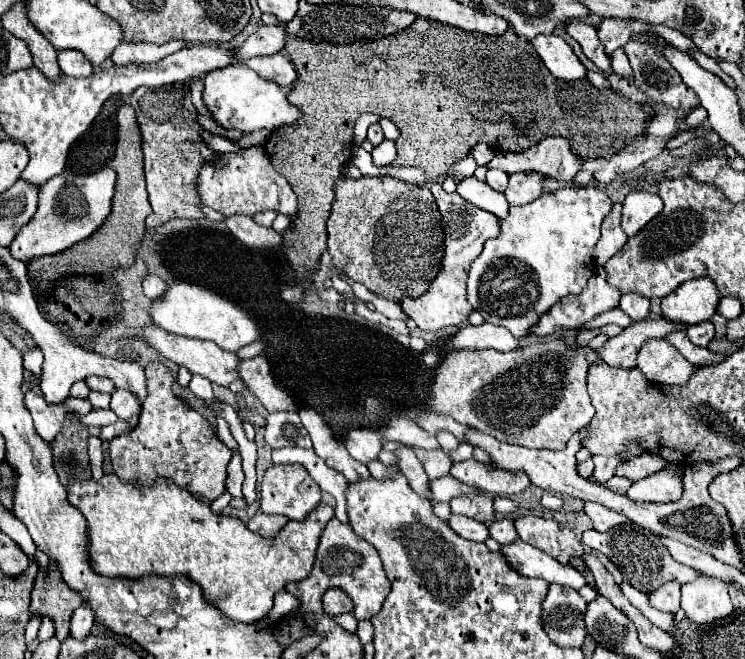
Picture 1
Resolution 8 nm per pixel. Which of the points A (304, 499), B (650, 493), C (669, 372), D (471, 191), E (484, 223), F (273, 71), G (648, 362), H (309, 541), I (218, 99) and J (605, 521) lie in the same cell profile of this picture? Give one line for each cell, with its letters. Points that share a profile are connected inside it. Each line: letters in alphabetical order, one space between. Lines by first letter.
A
B
C G
D
E
F
H
I
J

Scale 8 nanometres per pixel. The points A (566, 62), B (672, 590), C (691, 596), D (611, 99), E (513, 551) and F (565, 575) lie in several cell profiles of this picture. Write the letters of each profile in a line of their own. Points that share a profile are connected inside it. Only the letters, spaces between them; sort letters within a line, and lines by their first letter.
A
B
C
D
E F

